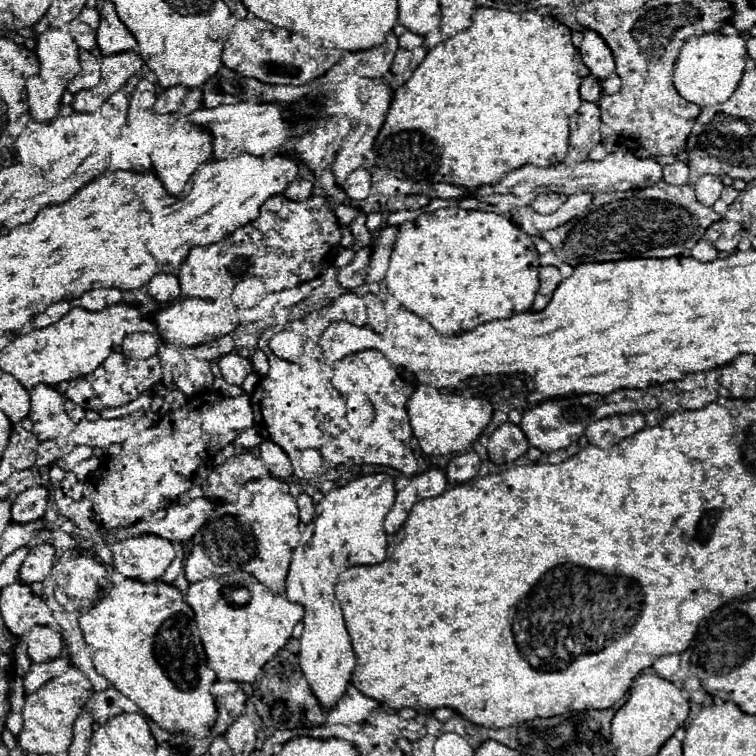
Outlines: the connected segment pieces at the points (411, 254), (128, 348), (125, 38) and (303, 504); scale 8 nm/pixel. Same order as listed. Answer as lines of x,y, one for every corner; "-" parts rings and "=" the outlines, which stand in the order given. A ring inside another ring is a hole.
460,206
424,212
398,228
386,290
402,308
424,318
438,334
458,334
476,324
532,308
538,290
536,250
528,234
514,226
508,216
=
134,332
124,338
122,352
128,358
150,358
158,350
158,334
150,332
=
102,10
102,20
96,30
96,44
102,56
108,56
108,54
132,50
136,46
136,40
128,32
128,28
120,24
114,10
=
300,494
298,496
298,508
300,508
298,520
302,524
310,524
312,518
314,518
314,506
312,506
312,502
310,502
310,498
306,494

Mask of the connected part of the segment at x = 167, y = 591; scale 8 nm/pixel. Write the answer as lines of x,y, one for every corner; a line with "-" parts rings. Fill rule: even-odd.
124,578
92,610
80,614
78,628
98,674
134,702
144,716
168,732
204,736
214,722
214,700
208,692
216,680
208,668
190,606
182,594
162,582

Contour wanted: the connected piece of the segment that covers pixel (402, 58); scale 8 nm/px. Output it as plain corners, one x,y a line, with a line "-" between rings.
398,48
398,52
396,52
396,56
394,56
394,62
392,62
392,68
390,68
390,70
392,70
394,74
400,74
400,72
404,72
404,70
408,68
410,60
412,60
412,54
410,54
408,50

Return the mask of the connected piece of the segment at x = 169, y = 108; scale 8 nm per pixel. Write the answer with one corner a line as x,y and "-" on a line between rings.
176,86
176,88
166,88
162,94
160,94
160,98
158,98
158,102
156,102
156,112
164,112
164,114
168,114
168,112
176,112
176,108
180,108
180,104
182,104
182,100
184,100
184,88
180,88
180,86

